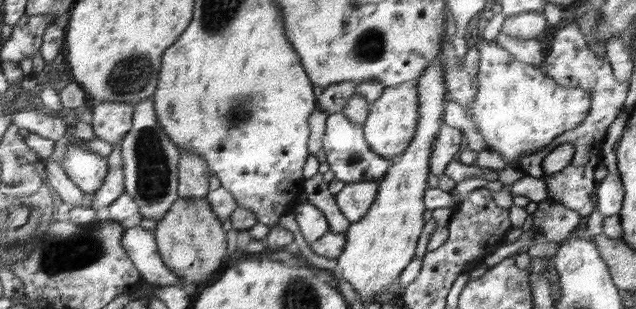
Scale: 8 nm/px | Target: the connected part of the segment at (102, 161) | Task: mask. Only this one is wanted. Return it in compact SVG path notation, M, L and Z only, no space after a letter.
M70 141L62 165L70 177L92 196L103 188L111 172L110 162L106 156L92 152L82 141Z

